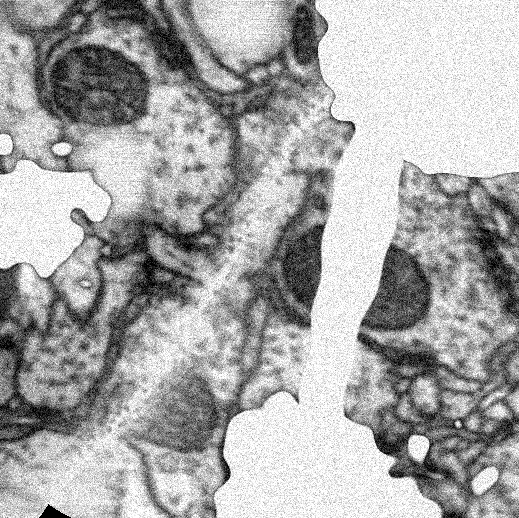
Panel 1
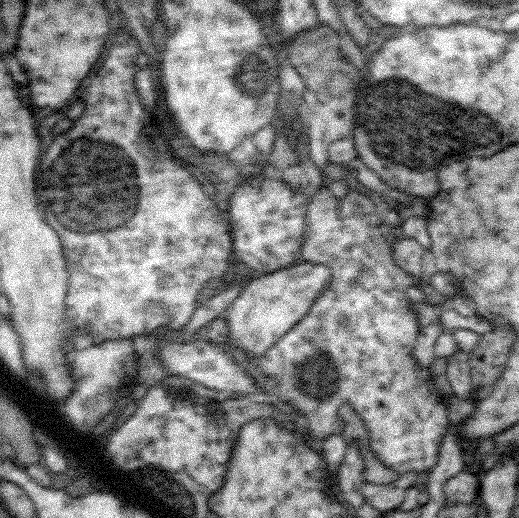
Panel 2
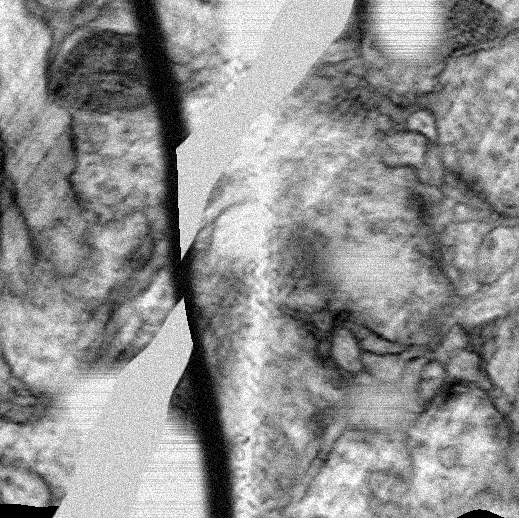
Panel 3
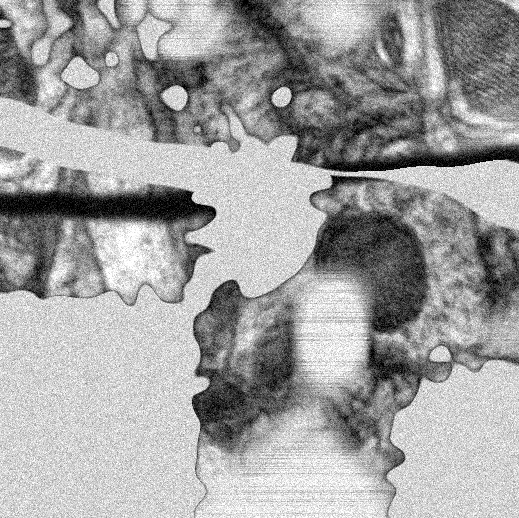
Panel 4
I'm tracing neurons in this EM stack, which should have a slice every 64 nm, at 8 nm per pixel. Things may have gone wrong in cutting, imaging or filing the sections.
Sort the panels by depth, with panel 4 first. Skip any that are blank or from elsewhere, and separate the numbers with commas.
4, 1, 3, 2

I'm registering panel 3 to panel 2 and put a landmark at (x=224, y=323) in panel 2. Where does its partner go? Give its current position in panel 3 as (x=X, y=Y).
(x=209, y=236)

